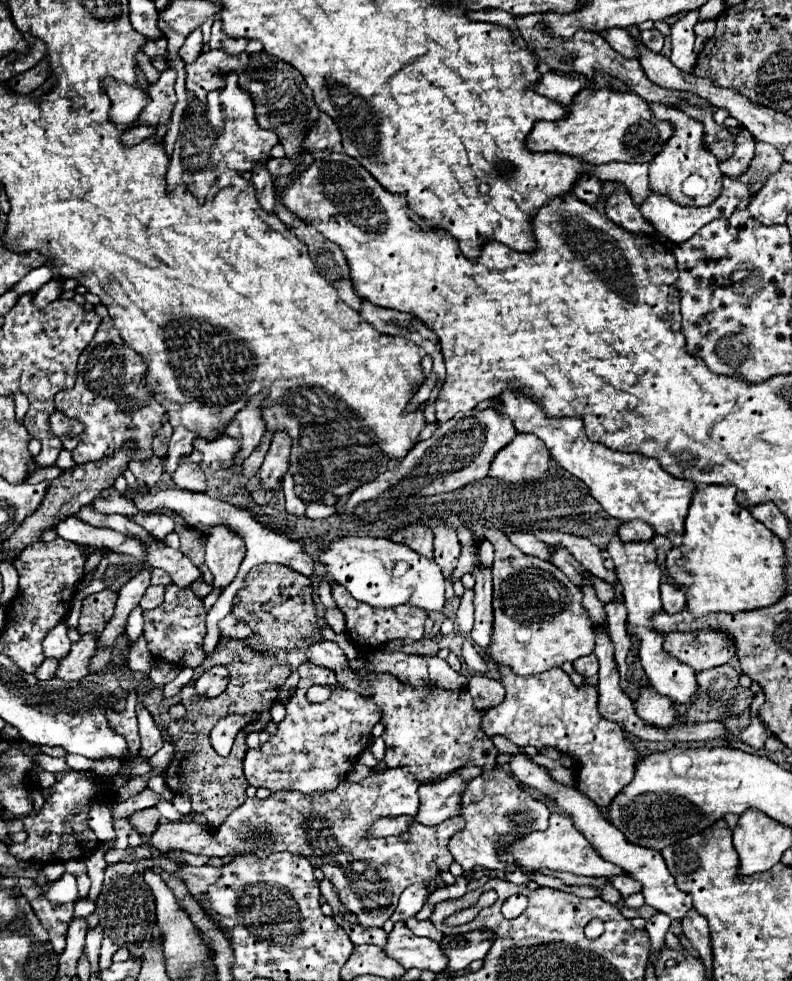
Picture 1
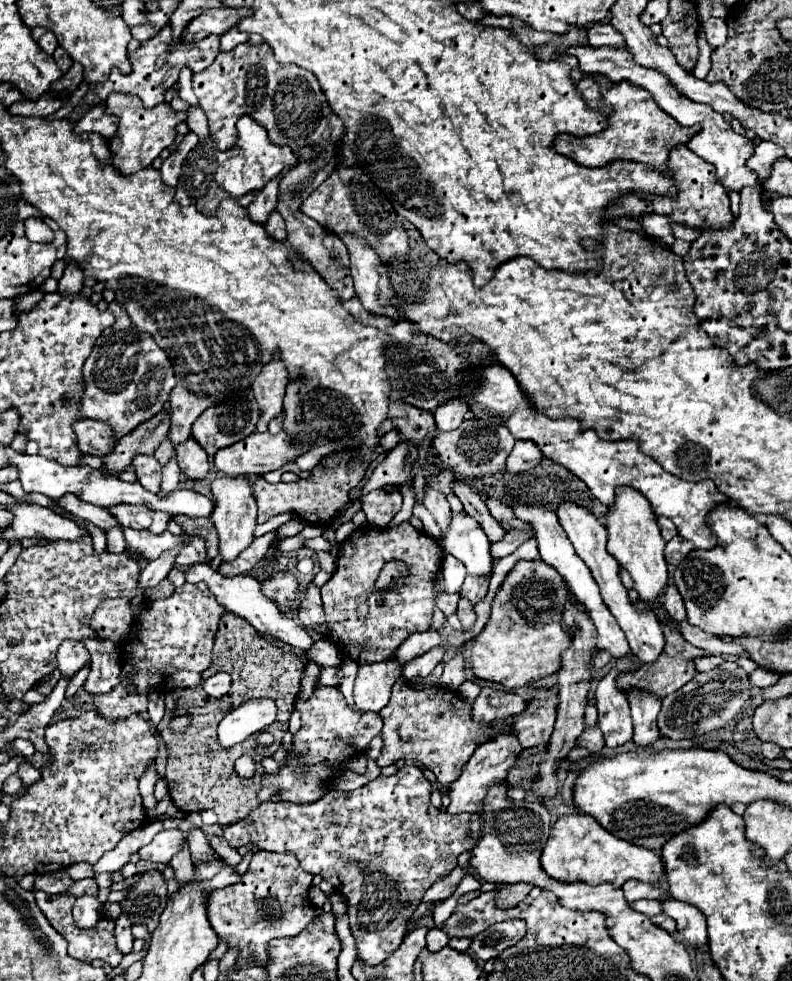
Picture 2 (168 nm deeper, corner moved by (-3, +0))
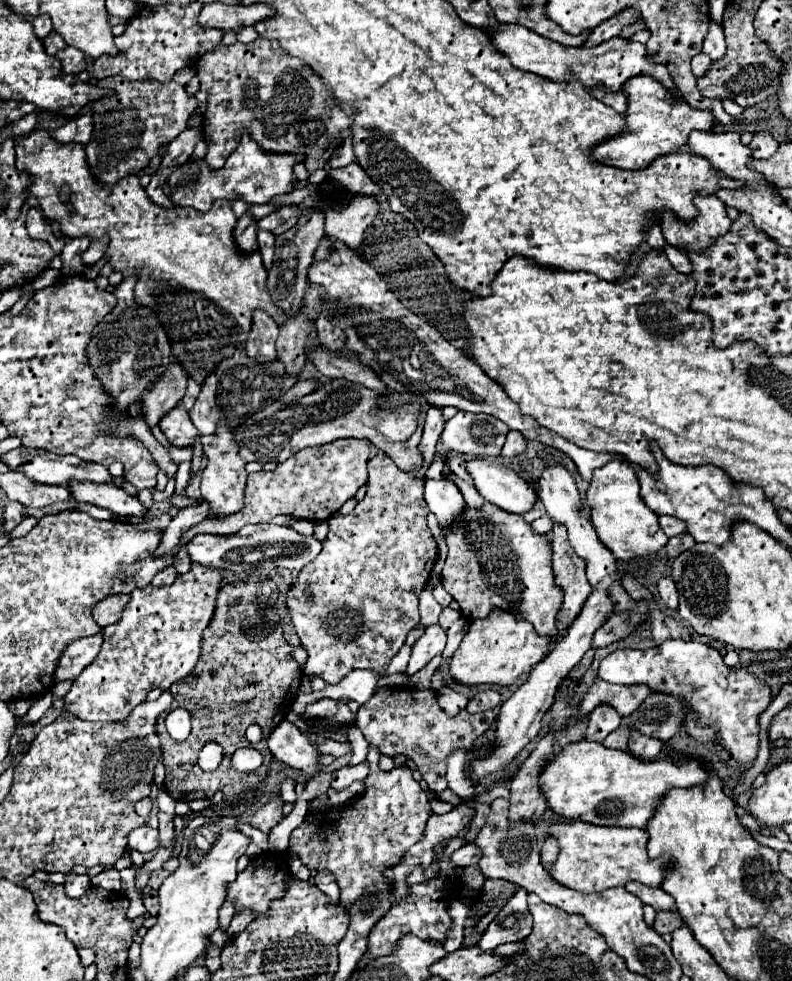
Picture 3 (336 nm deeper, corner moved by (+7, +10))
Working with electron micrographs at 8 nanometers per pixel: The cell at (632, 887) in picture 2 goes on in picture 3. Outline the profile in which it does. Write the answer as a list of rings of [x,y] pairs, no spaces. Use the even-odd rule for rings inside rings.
[[[633,880],[627,882],[625,888],[629,892],[633,892],[637,898],[641,898],[643,904],[653,906],[655,910],[675,910],[673,898],[667,892],[663,892],[661,888],[651,888],[651,886],[645,886],[641,882],[633,882]]]

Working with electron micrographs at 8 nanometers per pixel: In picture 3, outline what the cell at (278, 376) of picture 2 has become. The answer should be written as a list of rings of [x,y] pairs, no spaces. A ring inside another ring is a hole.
[[[257,310],[257,314],[253,314],[253,328],[249,334],[249,342],[245,346],[247,356],[249,358],[269,356],[269,360],[277,360],[277,352],[275,352],[277,334],[279,334],[279,326],[275,324],[275,320],[269,318],[269,314],[265,314],[263,310]]]

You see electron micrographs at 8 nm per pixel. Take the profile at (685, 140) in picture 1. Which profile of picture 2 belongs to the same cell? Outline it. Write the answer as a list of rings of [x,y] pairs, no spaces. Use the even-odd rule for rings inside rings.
[[[675,146],[669,156],[669,168],[673,180],[679,186],[679,194],[677,198],[667,198],[667,196],[653,198],[655,214],[665,214],[671,220],[675,220],[675,224],[687,224],[689,228],[699,228],[699,230],[731,228],[735,218],[729,208],[729,196],[715,178],[715,166],[693,154],[687,146]]]

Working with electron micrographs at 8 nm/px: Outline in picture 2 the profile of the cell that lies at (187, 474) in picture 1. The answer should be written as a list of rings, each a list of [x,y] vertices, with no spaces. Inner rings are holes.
[[[189,436],[187,442],[175,446],[175,456],[177,456],[177,464],[179,464],[181,472],[187,478],[191,478],[191,480],[203,480],[207,476],[207,472],[209,472],[209,456],[207,456],[207,452],[203,448],[199,448],[199,444],[195,444],[195,440],[191,440],[191,436]]]

